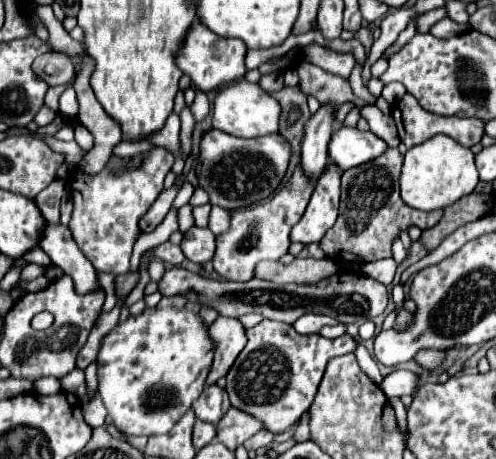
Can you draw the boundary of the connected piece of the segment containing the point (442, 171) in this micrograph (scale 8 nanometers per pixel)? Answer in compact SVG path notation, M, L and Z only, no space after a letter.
M434 135L432 139L424 141L408 149L404 155L404 165L400 173L400 195L404 203L412 205L420 211L434 211L444 209L464 195L470 195L478 185L478 171L474 165L474 153L468 147L462 147L448 135Z

